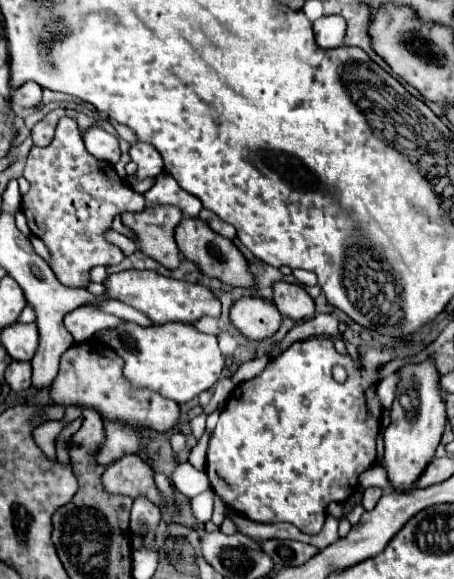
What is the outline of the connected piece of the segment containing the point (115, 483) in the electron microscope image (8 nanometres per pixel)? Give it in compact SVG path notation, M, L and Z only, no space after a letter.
M125 453L121 459L107 465L101 483L103 491L109 495L127 495L133 499L147 497L159 511L169 511L169 505L155 485L153 467L147 465L139 455Z

